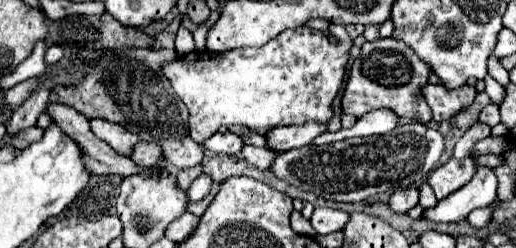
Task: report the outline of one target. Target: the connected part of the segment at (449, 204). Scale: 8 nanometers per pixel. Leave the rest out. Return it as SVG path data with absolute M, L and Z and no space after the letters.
M477 166L477 172L465 188L449 194L445 200L439 200L437 206L423 210L423 218L431 222L461 222L469 216L471 210L489 206L497 198L497 178L491 168Z

